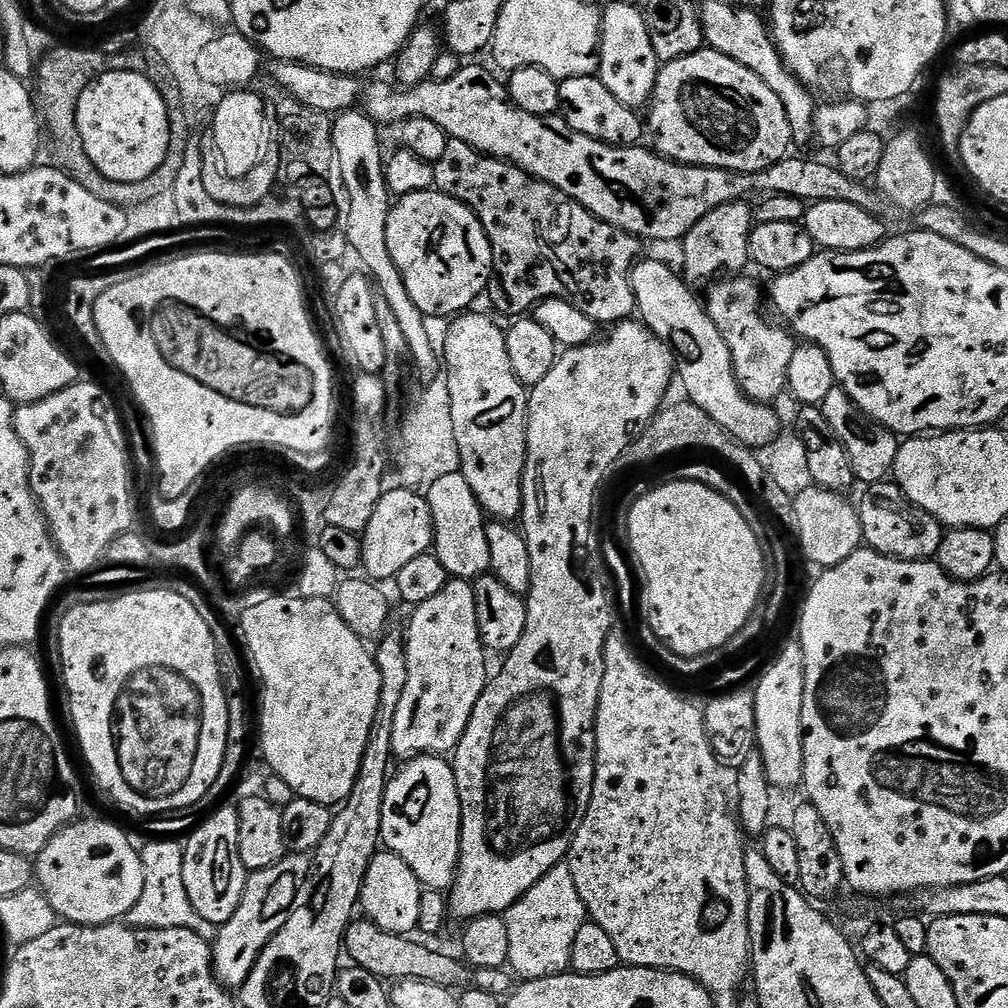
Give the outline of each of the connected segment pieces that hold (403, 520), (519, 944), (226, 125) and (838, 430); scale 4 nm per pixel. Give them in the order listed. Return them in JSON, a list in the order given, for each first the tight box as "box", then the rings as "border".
[{"box":[360,486,432,582],"border":[[[403,486],[389,487],[380,496],[374,514],[360,536],[360,568],[373,582],[391,581],[413,558],[432,548],[432,519],[427,499],[419,491]]]},{"box":[503,863,586,981],"border":[[[567,863],[554,866],[514,906],[503,913],[506,935],[510,937],[508,964],[521,981],[563,976],[570,968],[570,949],[578,930],[586,923],[584,903],[574,886],[574,874]]]},{"box":[211,90,274,178],"border":[[[228,90],[221,95],[219,101],[216,102],[214,111],[211,113],[212,120],[212,144],[215,155],[218,157],[222,171],[230,178],[242,178],[246,174],[250,174],[250,170],[254,170],[254,166],[258,166],[258,162],[262,162],[266,158],[266,154],[274,147],[274,128],[268,125],[268,116],[270,120],[270,112],[264,109],[264,100],[256,92],[248,92],[252,90]]]},{"box":[822,386,901,486],"border":[[[839,386],[826,394],[822,411],[826,422],[830,422],[830,430],[834,430],[838,442],[842,442],[857,481],[864,486],[887,481],[901,445],[896,433],[871,420]]]}]

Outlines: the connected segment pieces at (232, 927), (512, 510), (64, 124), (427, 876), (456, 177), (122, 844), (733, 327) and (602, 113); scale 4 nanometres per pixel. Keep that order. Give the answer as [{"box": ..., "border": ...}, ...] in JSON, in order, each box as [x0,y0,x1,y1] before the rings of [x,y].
[{"box":[212,854,310,990],"border":[[[285,854],[276,864],[270,865],[268,868],[259,868],[257,872],[251,873],[245,879],[244,893],[238,902],[238,910],[234,910],[234,914],[225,924],[219,925],[215,941],[212,944],[212,968],[216,972],[218,982],[223,984],[225,989],[239,990],[243,988],[254,962],[260,957],[261,950],[267,946],[274,934],[278,934],[278,930],[282,930],[288,913],[296,907],[301,899],[302,889],[308,881],[309,871],[310,860],[307,855]]]},{"box":[442,311,530,522],"border":[[[476,311],[457,315],[447,325],[442,351],[442,368],[448,371],[448,413],[460,455],[459,472],[470,482],[474,498],[493,521],[516,522],[524,511],[520,483],[524,481],[528,449],[530,392],[510,370],[505,329]]]},{"box":[34,59,178,210],"border":[[[41,59],[37,63],[34,71],[34,81],[36,80],[36,88],[34,87],[34,99],[36,101],[36,111],[42,117],[43,123],[46,125],[46,132],[49,137],[60,136],[60,148],[64,148],[64,152],[60,152],[60,160],[64,160],[64,164],[68,164],[68,168],[72,168],[72,172],[80,172],[80,180],[84,180],[84,184],[88,184],[88,188],[92,188],[92,193],[96,192],[94,198],[104,196],[102,202],[116,200],[114,206],[125,210],[140,210],[145,206],[151,205],[152,192],[159,192],[162,198],[167,197],[173,191],[175,186],[175,178],[178,177],[176,168],[164,168],[158,166],[160,172],[154,170],[156,176],[150,174],[152,180],[146,178],[144,181],[138,182],[140,188],[96,188],[96,174],[99,170],[92,165],[90,158],[86,154],[86,150],[82,146],[82,138],[76,129],[76,103],[78,98],[68,96],[66,98],[66,80],[62,76],[62,88],[56,88],[54,84],[58,82],[61,73],[52,70],[52,64],[48,60]]]},{"box":[380,755,462,890],"border":[[[443,755],[413,756],[400,769],[391,773],[382,798],[382,826],[380,839],[387,851],[398,854],[410,870],[428,890],[448,890],[456,880],[456,868],[460,865],[460,823],[462,806],[458,798],[456,770]]]},{"box":[434,139,642,326],"border":[[[449,139],[446,151],[434,166],[434,188],[462,201],[482,222],[492,251],[494,288],[496,284],[492,304],[502,315],[520,318],[531,313],[546,298],[558,298],[582,310],[582,314],[597,325],[615,326],[621,320],[633,319],[636,299],[632,289],[632,267],[642,256],[639,236],[632,236],[605,220],[599,220],[562,190],[550,186],[545,180],[537,180],[515,164],[486,156],[466,142],[454,139]]]},{"box":[34,819,144,924],"border":[[[77,819],[75,822],[61,828],[48,840],[48,845],[41,850],[34,860],[34,880],[38,885],[44,897],[50,902],[50,906],[56,911],[57,917],[61,921],[70,924],[110,924],[119,921],[121,918],[127,917],[128,911],[136,905],[138,898],[142,896],[142,886],[144,885],[144,867],[142,866],[142,858],[138,851],[137,845],[132,845],[128,841],[128,836],[116,824],[111,824],[108,820],[84,820]]]},{"box":[706,274,798,405],"border":[[[736,274],[713,283],[709,287],[713,288],[708,292],[708,300],[706,296],[706,307],[714,326],[718,326],[722,338],[726,338],[726,346],[730,346],[732,373],[736,376],[738,386],[750,399],[759,404],[771,405],[778,394],[788,387],[790,358],[794,358],[798,344],[787,327],[779,323],[771,324],[760,313],[760,288],[746,277]]]},{"box":[559,75,646,148],"border":[[[599,75],[566,78],[560,81],[560,110],[559,115],[578,134],[586,134],[604,144],[611,144],[617,148],[631,148],[639,145],[645,139],[646,124],[641,113],[635,108],[622,106],[606,86],[602,86]]]}]

